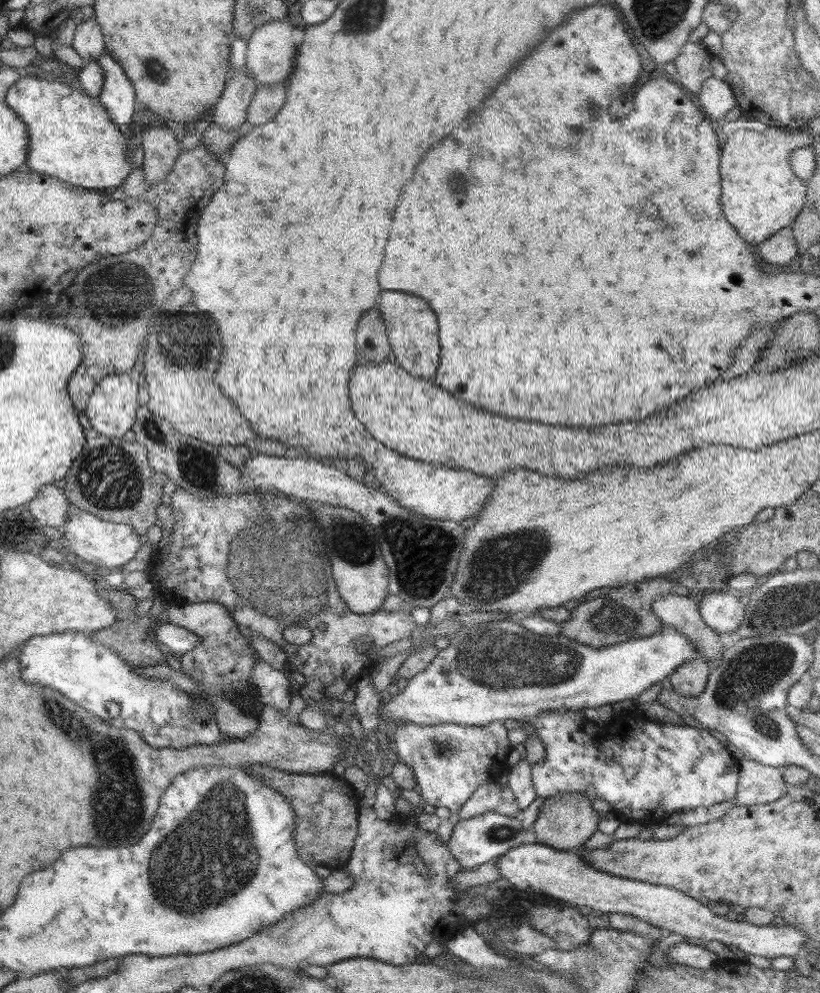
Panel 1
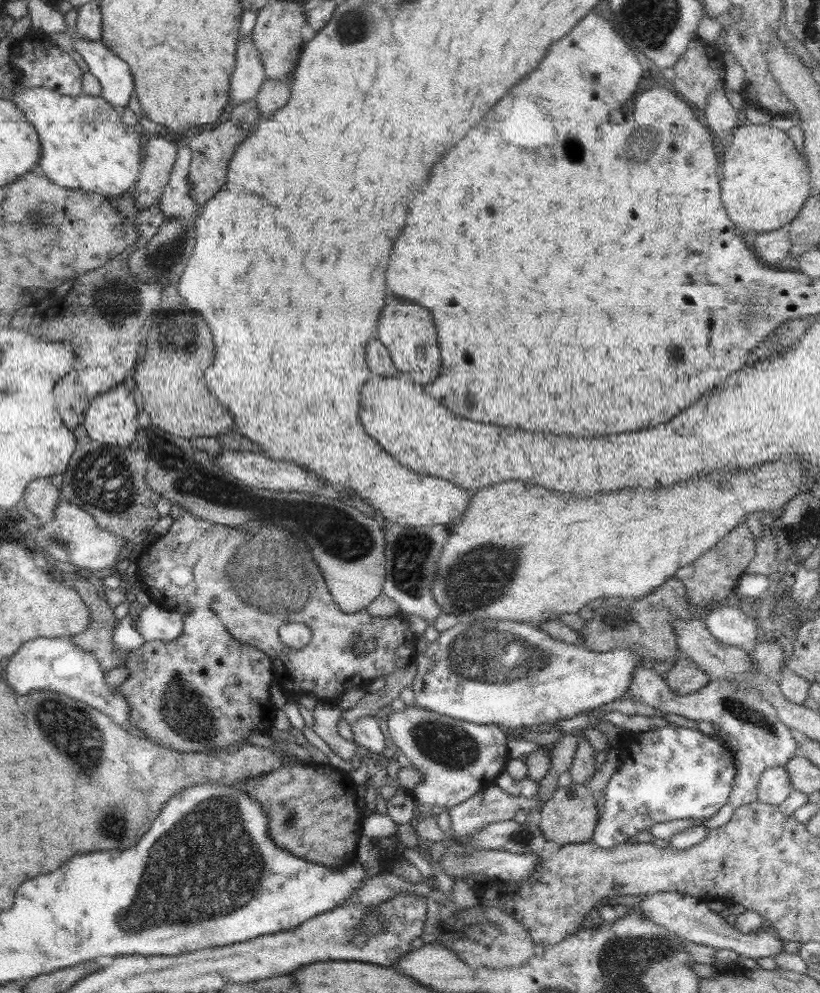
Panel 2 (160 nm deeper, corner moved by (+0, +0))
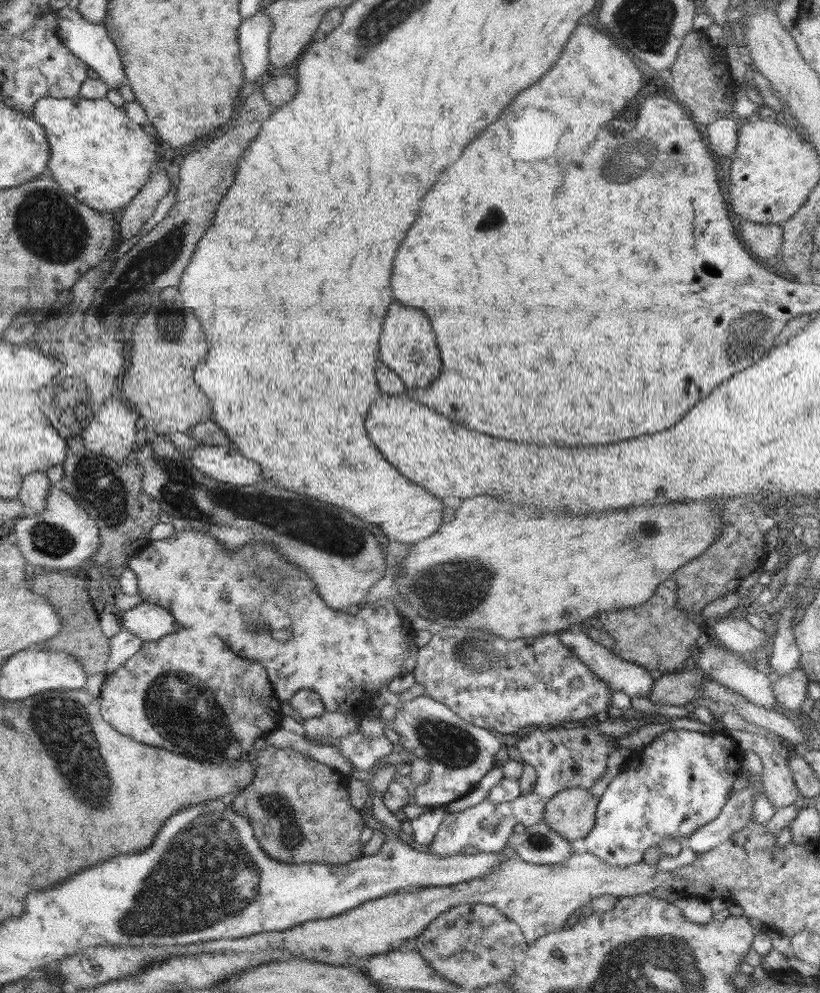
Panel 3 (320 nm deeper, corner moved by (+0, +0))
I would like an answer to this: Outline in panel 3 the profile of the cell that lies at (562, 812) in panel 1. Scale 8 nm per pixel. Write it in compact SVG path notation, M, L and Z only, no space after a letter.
M589 789L561 790L546 803L542 822L567 841L584 838L594 826L598 801Z

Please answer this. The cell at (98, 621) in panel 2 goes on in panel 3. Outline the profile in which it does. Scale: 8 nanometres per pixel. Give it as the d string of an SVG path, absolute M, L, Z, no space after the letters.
M59 570L38 571L36 578L30 582L31 590L47 600L61 618L62 628L55 637L45 640L41 645L48 650L72 655L88 675L107 673L110 658L109 638L100 629L99 611L93 601L97 592L86 592L89 580L78 579L74 573L67 574Z

